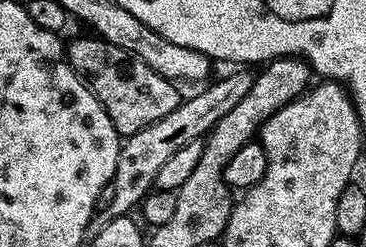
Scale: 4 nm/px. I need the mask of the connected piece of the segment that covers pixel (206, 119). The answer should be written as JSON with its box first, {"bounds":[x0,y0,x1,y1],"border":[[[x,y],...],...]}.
{"bounds":[112,70,254,213],"border":[[[233,70],[230,76],[217,81],[214,79],[212,83],[205,86],[210,88],[202,87],[199,90],[202,90],[200,94],[193,98],[186,97],[180,106],[171,114],[167,114],[167,117],[144,127],[133,136],[126,137],[121,145],[119,158],[116,159],[112,182],[115,186],[115,198],[112,202],[121,202],[123,208],[132,213],[140,205],[142,198],[152,191],[163,163],[167,162],[167,159],[171,158],[180,147],[206,137],[215,123],[245,98],[247,92],[251,90],[254,77],[252,71]]]}

